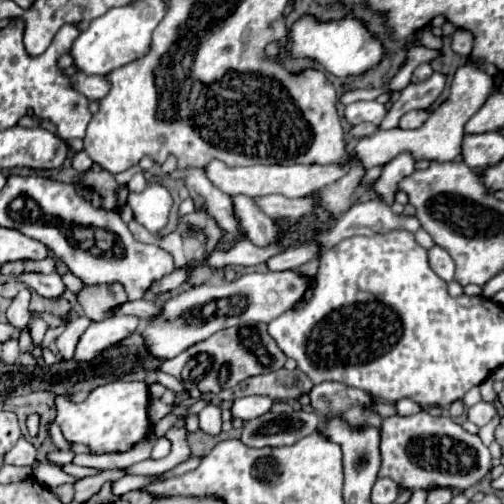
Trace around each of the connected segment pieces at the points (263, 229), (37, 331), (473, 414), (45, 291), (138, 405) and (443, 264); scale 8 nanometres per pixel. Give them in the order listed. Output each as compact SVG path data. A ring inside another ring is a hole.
M233 195L231 201L233 201L235 217L241 221L241 229L247 233L249 241L253 241L255 245L269 245L269 243L277 241L279 229L275 227L271 217L267 217L259 209L259 205L255 203L253 197Z
M31 315L31 317L29 317L29 323L27 323L27 329L29 329L29 333L31 333L33 343L35 343L35 345L41 345L43 335L45 335L45 331L49 329L49 325L47 325L41 317Z
M479 401L477 405L473 405L473 407L467 409L467 419L471 423L475 423L477 427L487 425L493 419L493 415L495 415L495 407L489 405L489 403L483 403L483 401Z
M21 273L17 275L21 283L25 283L29 289L37 291L41 297L59 297L65 291L65 285L59 277L59 273Z
M143 381L107 383L103 387L93 389L83 403L73 403L67 397L57 397L55 405L57 405L55 423L61 427L65 439L83 441L95 453L127 451L137 441L147 437L147 431L151 427L147 417L147 407L149 407L147 385Z
M431 247L427 251L427 257L429 257L429 265L431 269L443 279L443 281L453 281L453 275L455 275L455 265L453 265L453 259L449 257L449 253L445 253L445 249L441 247Z

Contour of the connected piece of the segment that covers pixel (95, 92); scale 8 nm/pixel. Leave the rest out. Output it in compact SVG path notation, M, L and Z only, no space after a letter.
M75 73L71 77L71 87L89 101L99 101L105 97L105 89L109 89L109 85L105 85L105 77L85 77L83 73Z

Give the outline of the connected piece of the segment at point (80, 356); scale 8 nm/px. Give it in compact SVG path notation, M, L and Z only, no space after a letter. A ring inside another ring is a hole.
M111 315L103 321L91 321L77 343L75 361L91 361L117 341L129 337L139 323L139 317L133 315Z

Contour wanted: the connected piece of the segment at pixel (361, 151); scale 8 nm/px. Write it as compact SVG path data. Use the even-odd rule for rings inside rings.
M469 57L469 61L455 71L451 89L449 89L449 97L429 115L429 119L423 123L423 127L413 129L413 131L405 131L405 129L397 129L397 127L389 129L389 131L377 129L371 137L363 137L357 143L357 147L355 147L357 159L365 165L365 169L389 163L401 151L409 151L415 159L453 161L461 153L465 123L485 105L485 101L493 93L495 93L495 79L479 69L479 61L475 57Z

